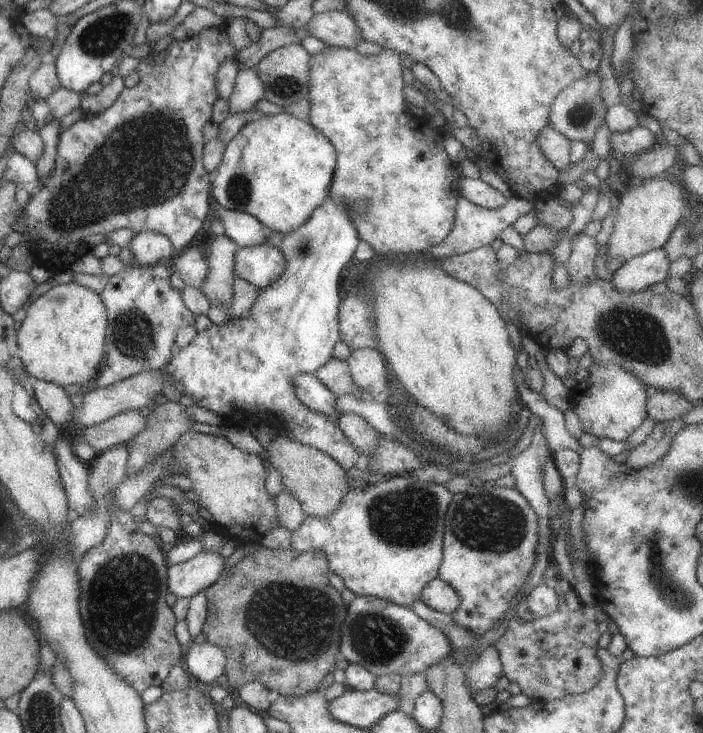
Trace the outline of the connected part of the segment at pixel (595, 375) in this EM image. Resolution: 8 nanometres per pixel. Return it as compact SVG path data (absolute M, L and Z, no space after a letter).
M593 364L588 372L590 375L586 390L576 396L576 408L573 409L581 421L583 432L598 439L626 441L647 418L645 405L651 391L632 374L619 367L604 369Z

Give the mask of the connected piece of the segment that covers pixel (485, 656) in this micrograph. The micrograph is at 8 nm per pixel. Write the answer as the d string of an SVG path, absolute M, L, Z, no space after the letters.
M491 645L465 670L465 684L470 694L493 688L499 678L504 676L503 667L497 651Z

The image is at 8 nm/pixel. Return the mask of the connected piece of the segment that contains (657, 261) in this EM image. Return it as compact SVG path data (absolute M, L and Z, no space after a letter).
M663 247L653 249L626 261L613 273L614 279L611 282L618 291L641 292L654 283L664 282L668 277L671 263L668 252Z

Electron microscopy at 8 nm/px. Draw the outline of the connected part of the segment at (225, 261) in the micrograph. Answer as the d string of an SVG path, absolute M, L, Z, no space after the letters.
M225 235L214 237L208 244L208 256L205 258L208 273L200 290L212 305L226 303L230 306L232 303L233 259L238 248Z

